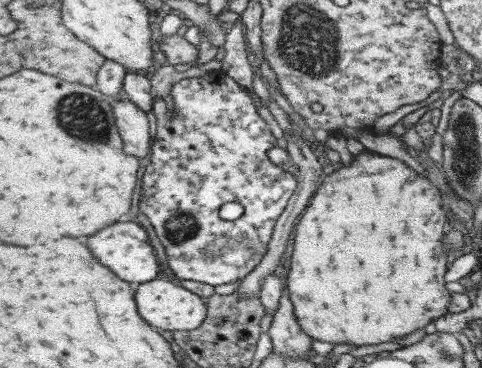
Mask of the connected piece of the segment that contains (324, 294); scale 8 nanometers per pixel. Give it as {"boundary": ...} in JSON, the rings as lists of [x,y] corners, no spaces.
{"boundary":[[[363,150],[354,157],[354,162],[350,168],[335,168],[331,174],[324,175],[316,193],[308,200],[302,218],[298,220],[294,228],[294,239],[292,240],[292,253],[290,254],[289,271],[287,272],[287,294],[292,302],[292,312],[294,318],[300,326],[300,330],[310,336],[311,339],[330,344],[350,344],[350,346],[372,346],[384,342],[398,340],[402,336],[411,335],[414,330],[423,328],[438,318],[446,314],[446,308],[450,304],[451,293],[444,287],[443,280],[446,269],[446,254],[443,251],[440,240],[447,228],[447,219],[440,209],[442,199],[439,192],[432,186],[429,180],[416,175],[408,169],[402,162],[381,156],[374,151]]]}

